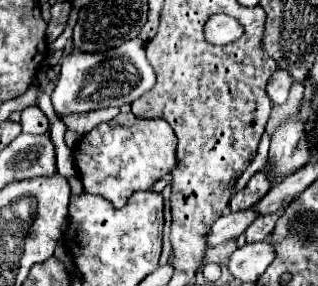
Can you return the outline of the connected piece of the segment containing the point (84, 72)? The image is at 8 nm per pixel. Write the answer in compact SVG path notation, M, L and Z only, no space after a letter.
M134 38L106 52L72 52L64 56L60 76L52 92L54 110L58 114L70 114L132 104L156 82L154 70L144 54L144 46L144 40Z

